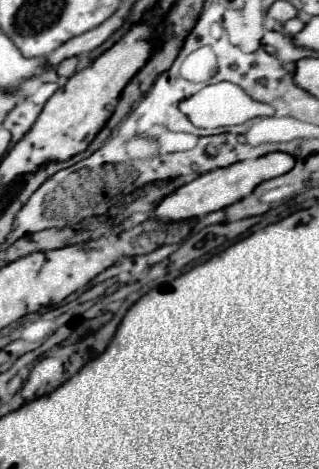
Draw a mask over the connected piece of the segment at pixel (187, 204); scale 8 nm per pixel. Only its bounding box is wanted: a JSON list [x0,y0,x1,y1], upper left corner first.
[151,152,295,222]

